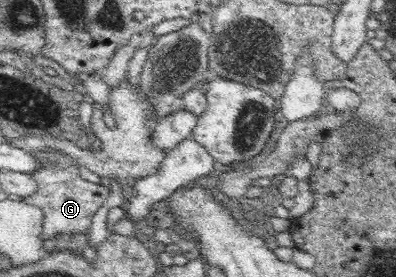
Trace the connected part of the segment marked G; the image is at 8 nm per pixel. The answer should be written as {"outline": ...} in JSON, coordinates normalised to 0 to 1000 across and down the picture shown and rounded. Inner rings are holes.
{"outline":[[[139,549],[98,556],[101,606],[76,621],[93,664],[93,682],[68,711],[51,715],[56,726],[86,740],[111,769],[111,816],[104,852],[106,874],[139,863],[152,848],[222,848],[227,841],[232,783],[268,736],[278,686],[258,664],[232,661],[212,646],[197,617],[197,603],[167,606],[157,578],[126,585]]]}

